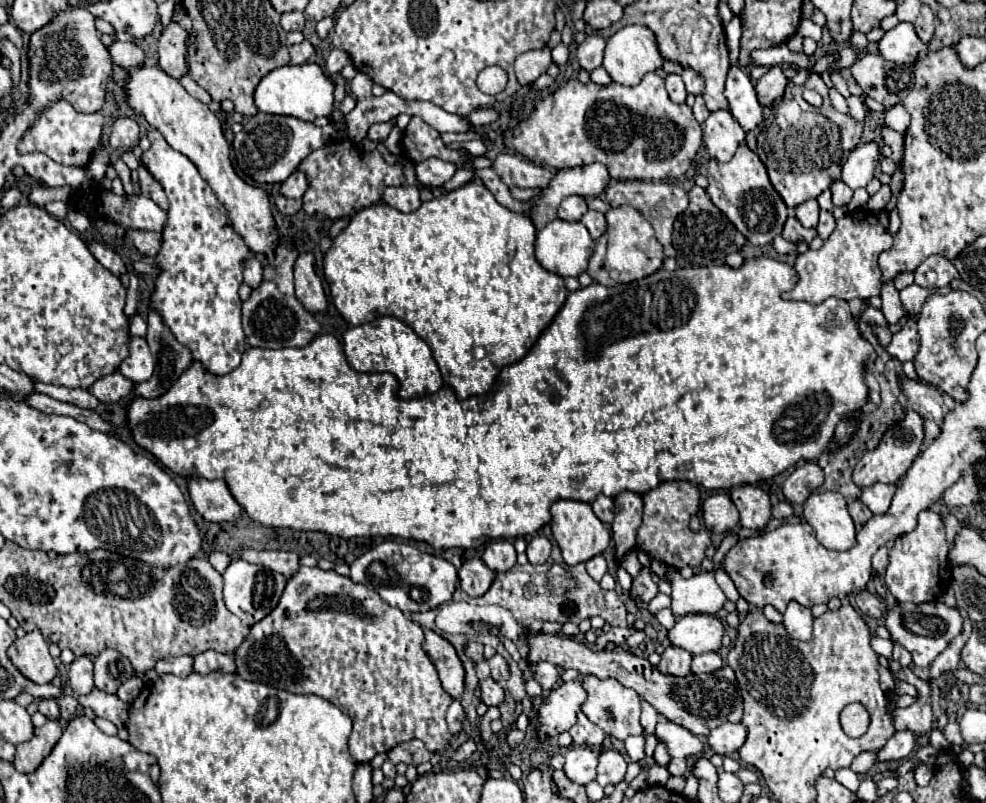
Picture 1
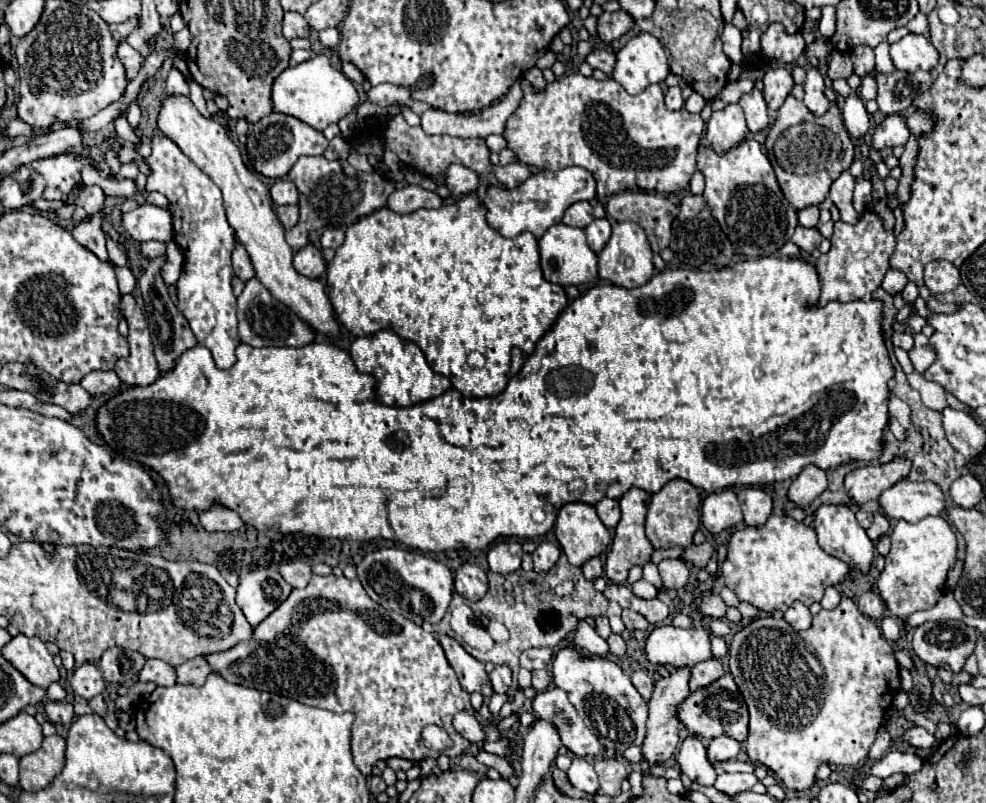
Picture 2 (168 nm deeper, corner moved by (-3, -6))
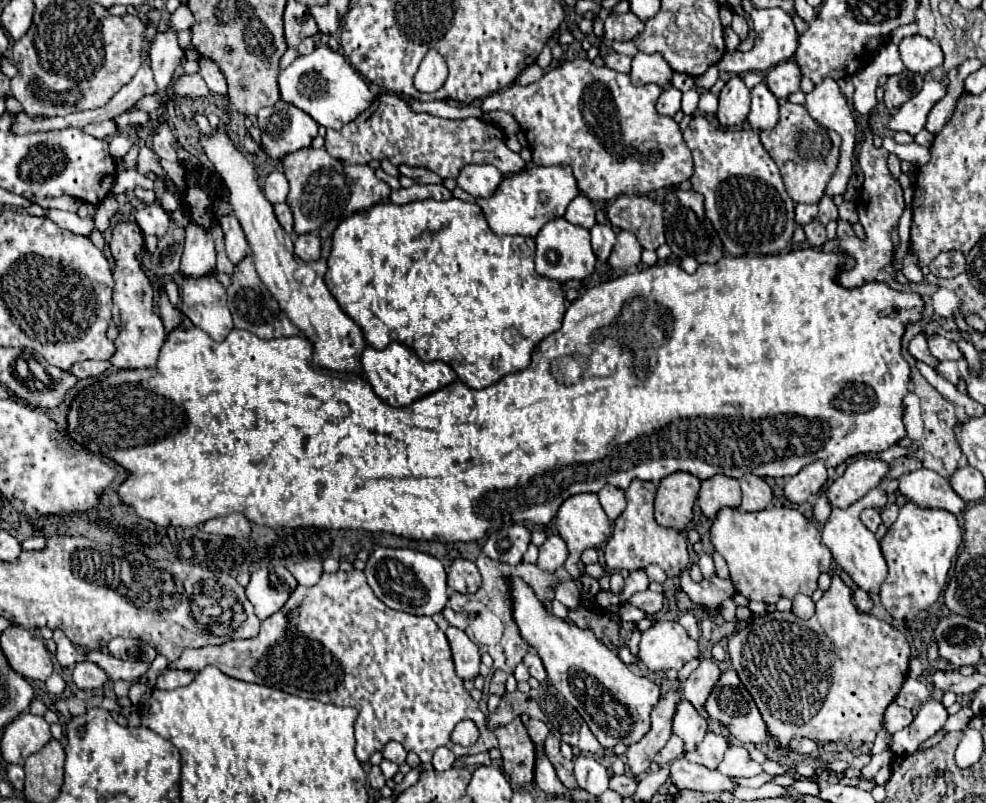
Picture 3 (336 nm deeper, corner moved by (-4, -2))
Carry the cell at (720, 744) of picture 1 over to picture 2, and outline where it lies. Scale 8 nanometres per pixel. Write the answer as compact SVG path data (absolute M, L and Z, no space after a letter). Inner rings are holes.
M721 735L721 737L711 739L711 745L707 749L707 757L709 757L711 763L721 763L721 761L737 759L739 753L741 753L741 743L737 743L729 735Z

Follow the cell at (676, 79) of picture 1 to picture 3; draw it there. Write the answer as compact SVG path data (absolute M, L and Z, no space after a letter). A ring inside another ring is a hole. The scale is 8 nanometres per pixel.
M670 85L670 87L666 87L664 93L660 95L660 99L658 99L658 103L656 103L656 111L658 111L660 115L674 117L674 115L680 111L680 99L682 99L682 93Z

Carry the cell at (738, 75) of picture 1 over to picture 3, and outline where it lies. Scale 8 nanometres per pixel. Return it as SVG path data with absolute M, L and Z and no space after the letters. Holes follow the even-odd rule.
M760 83L752 89L752 107L748 113L748 123L756 131L774 129L778 123L778 99L766 87L766 83Z

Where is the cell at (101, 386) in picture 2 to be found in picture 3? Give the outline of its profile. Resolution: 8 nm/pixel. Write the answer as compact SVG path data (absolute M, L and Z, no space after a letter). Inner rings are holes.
M88 359L88 361L82 361L82 363L74 363L70 367L70 371L78 377L78 379L88 379L88 377L98 377L102 375L104 371L108 371L112 365L110 361L94 361L94 359Z

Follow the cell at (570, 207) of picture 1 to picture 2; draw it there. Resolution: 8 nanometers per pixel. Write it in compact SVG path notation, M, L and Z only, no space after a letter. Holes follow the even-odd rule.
M579 201L573 203L563 217L563 223L569 227L587 227L593 221L593 207L589 205L589 201Z

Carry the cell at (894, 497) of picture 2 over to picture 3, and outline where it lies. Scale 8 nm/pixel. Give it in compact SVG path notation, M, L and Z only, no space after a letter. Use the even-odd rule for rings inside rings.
M918 469L900 477L900 491L906 499L918 503L920 507L944 509L954 515L962 513L968 505L954 493L948 479L930 469Z

